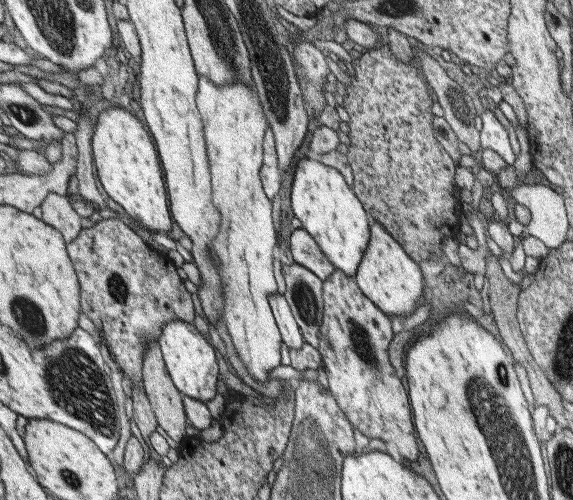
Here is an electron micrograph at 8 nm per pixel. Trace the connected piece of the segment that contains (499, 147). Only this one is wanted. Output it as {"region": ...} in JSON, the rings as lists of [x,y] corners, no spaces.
{"region":[[[483,110],[479,115],[482,119],[481,130],[479,130],[480,147],[485,149],[492,149],[506,165],[513,165],[513,159],[515,156],[511,152],[509,146],[509,140],[507,140],[507,132],[499,121],[493,116],[493,112],[490,110]]]}

